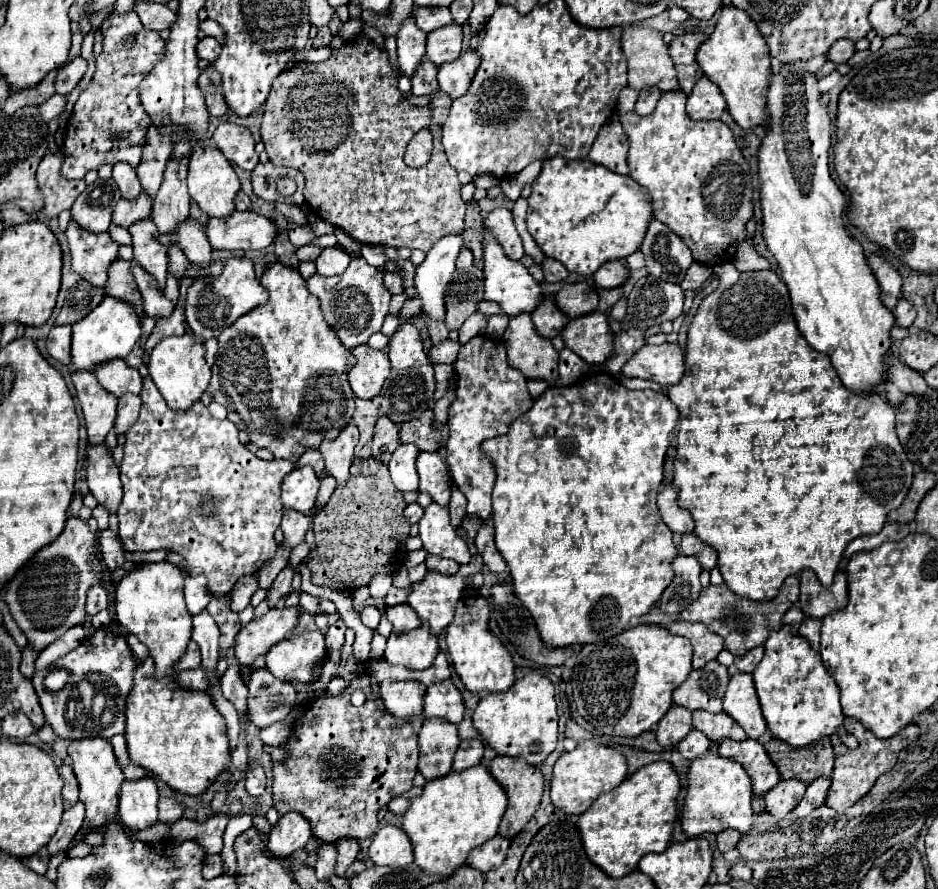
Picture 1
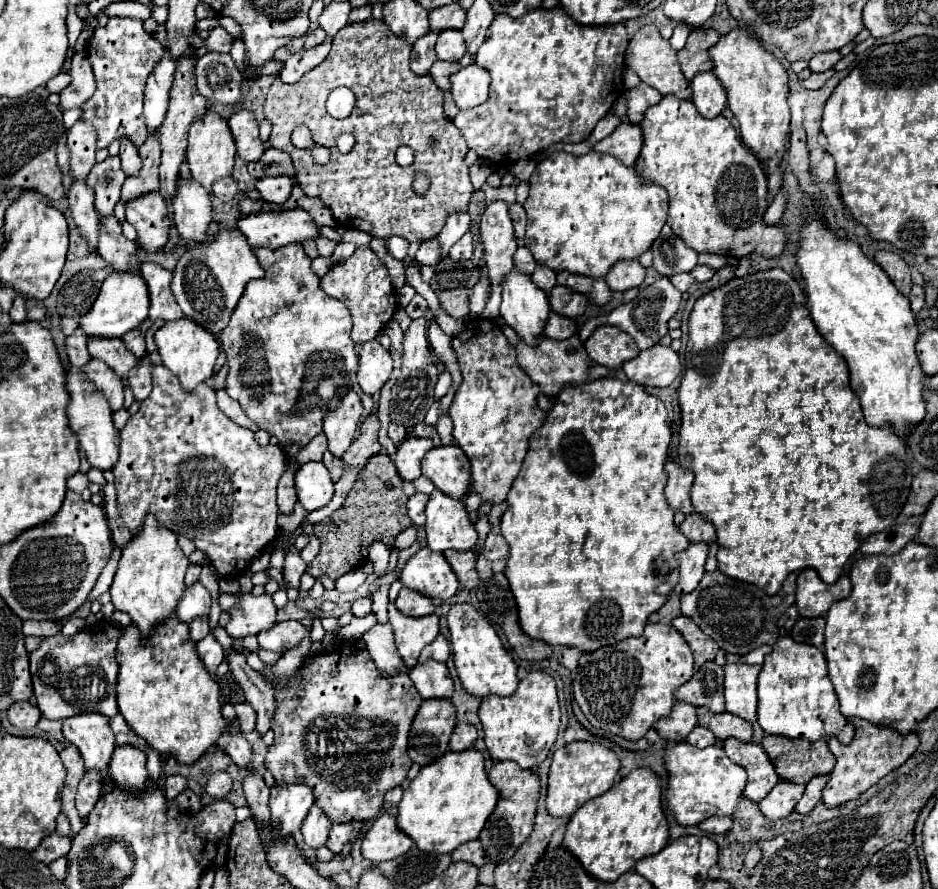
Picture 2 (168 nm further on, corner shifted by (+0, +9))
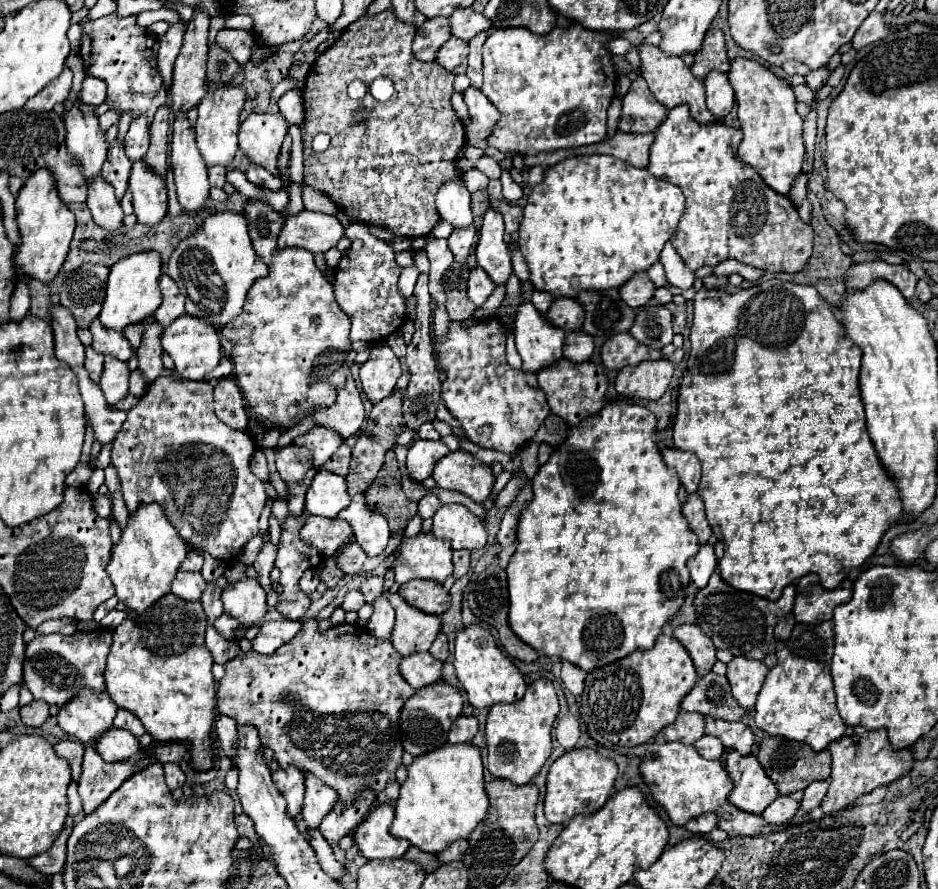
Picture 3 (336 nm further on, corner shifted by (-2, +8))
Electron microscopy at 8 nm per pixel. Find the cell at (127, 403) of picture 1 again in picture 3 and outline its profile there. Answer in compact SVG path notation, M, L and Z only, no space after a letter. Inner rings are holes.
M157 323L147 327L145 333L143 333L143 339L141 339L141 345L137 349L139 371L141 371L143 379L147 381L147 385L151 385L163 373L163 363L161 363L161 353L163 353L161 333L163 333L163 329Z

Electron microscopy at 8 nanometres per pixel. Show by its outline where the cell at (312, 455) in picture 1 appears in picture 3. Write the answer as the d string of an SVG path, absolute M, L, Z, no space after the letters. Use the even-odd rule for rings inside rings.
M313 427L303 437L297 437L293 443L307 447L313 453L313 467L321 469L323 463L337 451L337 447L343 443L341 435L335 431L329 431L325 427Z

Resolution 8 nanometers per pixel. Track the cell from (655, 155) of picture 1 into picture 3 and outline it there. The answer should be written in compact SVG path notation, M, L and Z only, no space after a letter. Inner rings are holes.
M685 105L669 109L665 121L661 123L661 127L657 127L647 169L657 179L681 187L685 195L685 213L677 225L677 231L671 237L671 243L675 245L687 267L693 271L697 271L701 265L715 267L719 261L729 257L763 271L801 271L811 257L813 229L809 223L801 221L797 207L785 195L771 191L761 175L739 159L737 147L741 143L741 137L743 133L739 129L729 127L723 121L705 125L697 123L689 115L689 109Z

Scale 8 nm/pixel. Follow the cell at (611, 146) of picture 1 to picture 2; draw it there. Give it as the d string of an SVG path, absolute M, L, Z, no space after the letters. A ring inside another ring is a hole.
M621 122L613 134L599 140L593 150L617 156L625 166L635 166L635 160L643 148L643 132L631 122Z

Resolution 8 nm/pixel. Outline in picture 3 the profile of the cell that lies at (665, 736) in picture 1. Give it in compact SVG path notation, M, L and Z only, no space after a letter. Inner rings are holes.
M679 711L675 723L671 723L669 727L665 727L661 733L663 733L665 741L681 741L685 745L691 745L693 741L697 741L705 733L703 715Z

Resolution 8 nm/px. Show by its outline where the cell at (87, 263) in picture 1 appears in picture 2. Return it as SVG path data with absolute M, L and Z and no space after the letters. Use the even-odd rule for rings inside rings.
M73 180L71 190L67 194L69 210L75 220L75 224L81 228L81 236L89 242L91 248L97 248L99 238L99 214L95 212L93 200L95 192L87 186L85 180Z

